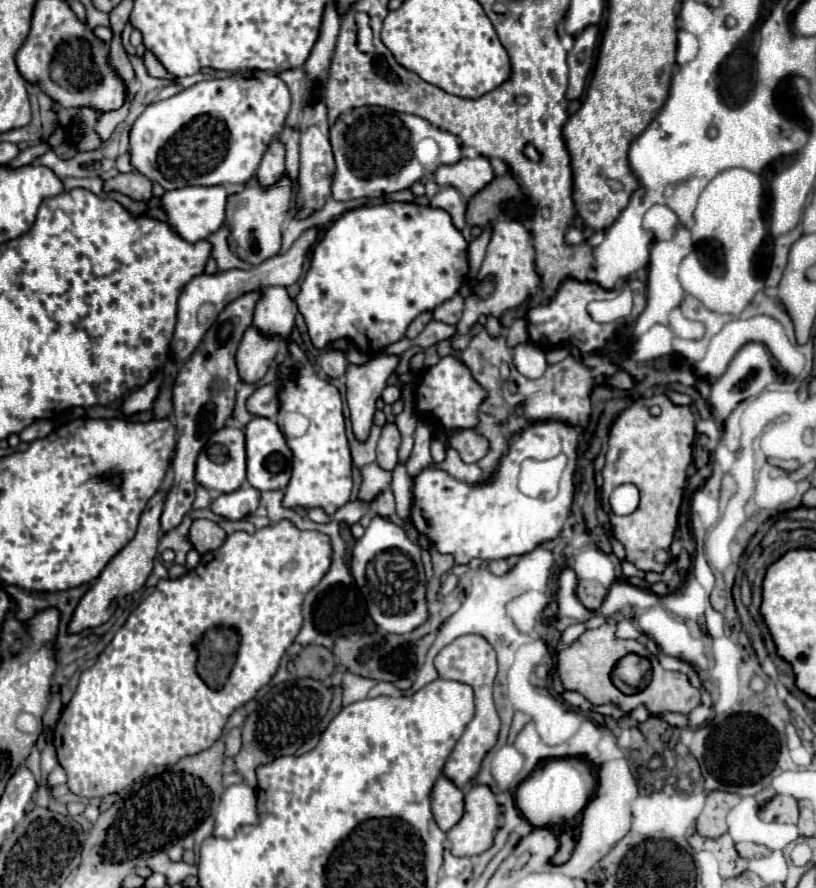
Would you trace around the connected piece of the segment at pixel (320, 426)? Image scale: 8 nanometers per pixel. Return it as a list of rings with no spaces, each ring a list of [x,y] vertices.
[[[296,343],[290,345],[290,353],[296,361],[296,379],[286,379],[282,383],[282,411],[296,411],[306,417],[308,429],[298,437],[286,437],[288,447],[294,453],[294,467],[292,481],[288,483],[288,489],[284,489],[284,505],[306,509],[322,507],[328,515],[334,515],[340,505],[348,503],[352,491],[352,457],[342,417],[342,399],[334,385],[318,377]]]

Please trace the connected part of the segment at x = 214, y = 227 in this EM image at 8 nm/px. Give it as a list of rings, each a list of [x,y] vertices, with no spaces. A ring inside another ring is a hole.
[[[222,185],[212,187],[184,187],[166,191],[162,195],[162,207],[168,213],[168,223],[190,243],[206,239],[214,231],[218,231],[226,219],[226,199],[228,191]]]

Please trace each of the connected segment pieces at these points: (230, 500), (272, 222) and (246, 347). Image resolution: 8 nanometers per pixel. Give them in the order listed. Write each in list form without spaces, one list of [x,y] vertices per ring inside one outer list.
[[[242,485],[232,493],[218,495],[210,505],[210,509],[230,521],[238,521],[254,513],[258,509],[258,501],[260,501],[260,491],[252,489],[252,485]]]
[[[288,177],[280,179],[276,189],[260,189],[256,179],[252,179],[240,193],[230,195],[228,199],[228,225],[232,229],[228,243],[232,253],[250,265],[260,265],[262,261],[278,255],[282,247],[282,223],[290,215],[292,183]]]
[[[248,327],[236,353],[240,379],[248,383],[260,381],[266,375],[270,363],[274,361],[278,347],[280,337],[268,337],[260,333],[256,327]]]

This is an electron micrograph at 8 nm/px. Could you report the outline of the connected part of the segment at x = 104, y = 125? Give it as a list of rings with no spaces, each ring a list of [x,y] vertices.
[[[126,101],[120,109],[116,109],[116,111],[112,111],[112,113],[104,113],[104,115],[98,117],[96,133],[100,135],[102,141],[108,141],[110,135],[112,135],[112,131],[116,129],[116,125],[122,123],[122,121],[126,119],[126,115],[128,115],[128,107],[130,107],[130,101]]]

